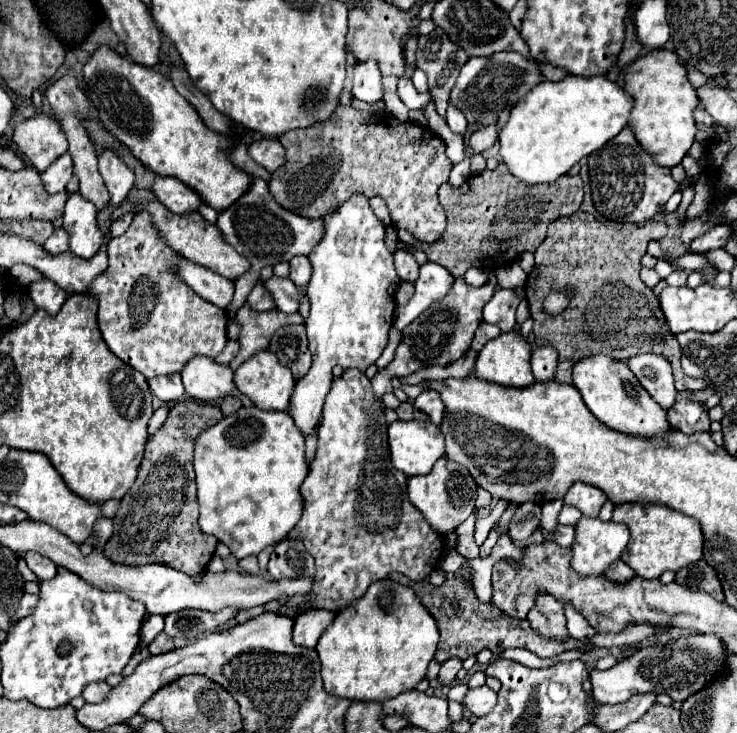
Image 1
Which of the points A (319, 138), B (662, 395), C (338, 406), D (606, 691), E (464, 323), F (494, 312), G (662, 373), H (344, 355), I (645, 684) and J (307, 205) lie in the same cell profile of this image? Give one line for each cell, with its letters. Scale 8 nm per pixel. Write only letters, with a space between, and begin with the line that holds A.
A J
B G
C
D I
E
F
H

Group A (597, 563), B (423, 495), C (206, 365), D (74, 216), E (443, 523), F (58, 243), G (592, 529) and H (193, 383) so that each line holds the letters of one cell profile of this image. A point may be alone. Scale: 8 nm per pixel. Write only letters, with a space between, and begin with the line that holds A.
A G
B E
C H
D
F

